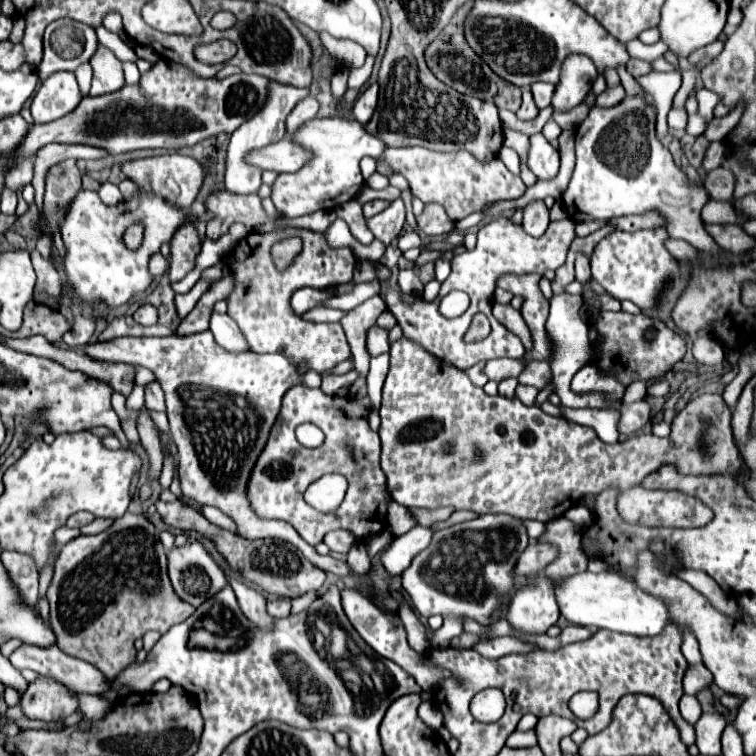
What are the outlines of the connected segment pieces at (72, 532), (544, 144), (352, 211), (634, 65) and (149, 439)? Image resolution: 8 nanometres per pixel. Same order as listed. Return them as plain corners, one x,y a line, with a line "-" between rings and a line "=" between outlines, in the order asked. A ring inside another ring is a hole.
61,526
55,530
55,540
57,540
57,546
65,546
69,540
77,538
81,532
75,530
75,528
69,528
69,526
=
533,134
527,164
539,180
551,180
559,172
559,150
551,146
543,134
=
357,200
345,202
345,206
339,206
335,212
337,212
337,216
341,220
347,222
353,238
357,238
361,244
367,246
367,244
371,244
375,240
375,236
371,234
371,230
365,226
365,216
363,216
361,204
=
631,60
629,64
627,64
627,70
631,72
631,76
641,76
641,74
647,74
647,72
651,72
651,64
647,64
647,62
641,62
641,60
=
147,414
139,416
137,428
139,428
141,444
149,456
149,480
157,480
161,474
161,464
163,464
163,450
159,444
159,432

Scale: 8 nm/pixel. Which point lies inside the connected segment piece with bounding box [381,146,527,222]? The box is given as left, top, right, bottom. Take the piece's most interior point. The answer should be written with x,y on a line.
456,180

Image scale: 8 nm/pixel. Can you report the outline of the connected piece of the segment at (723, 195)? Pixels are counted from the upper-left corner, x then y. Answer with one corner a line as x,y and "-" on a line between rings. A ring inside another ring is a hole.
715,168
713,172
707,174
703,186
709,192
711,200
719,200
719,202
727,202
733,198
733,186
735,186
735,178
729,170
725,168

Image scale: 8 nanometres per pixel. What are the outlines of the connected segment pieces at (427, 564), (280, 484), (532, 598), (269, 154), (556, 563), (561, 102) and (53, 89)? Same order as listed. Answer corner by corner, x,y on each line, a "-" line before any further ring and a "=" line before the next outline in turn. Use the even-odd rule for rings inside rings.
483,514
475,520
437,530
431,544
419,552
401,574
403,588
409,592
415,610
421,616
443,616
443,632
435,632
431,648
449,648
449,642
463,632
461,618
473,618
483,626
491,624
491,614
499,608
501,596
513,590
513,568
521,550
527,546
527,532
519,518
509,514
-
443,542
455,542
455,548
441,552
=
293,386
283,396
281,412
269,432
267,444
261,450
255,468
247,484
247,500
259,518
285,520
307,540
311,546
323,540
329,530
349,530
355,538
367,540
369,536
385,528
387,518
387,486
385,474
379,466
379,436
369,430
367,418
371,412
369,398
357,402
353,398
325,396
319,388
309,390
305,386
-
303,422
313,422
325,434
325,442
319,448
305,448
295,440
295,428
-
337,472
349,482
345,500
331,514
321,514
305,506
305,490
323,474
=
537,578
533,586
517,590
507,610
507,620
521,634
545,634
559,620
559,606
547,578
=
283,138
281,142
251,150
245,156
245,162
251,166
257,166
261,170
273,170
273,172
281,174
281,172
299,170
305,164
305,158
309,158
309,154
305,154
305,150
301,150
301,146
293,146
293,142
289,142
289,138
=
565,516
553,518
549,524
545,524
545,532
537,538
537,542
551,544
559,550
557,558
549,564
549,568
545,568
549,576
561,578
563,574
577,574
587,570
587,556
579,544
579,530
=
569,54
561,66
561,78
555,86
553,108
569,110
583,102
597,78
597,68
585,54
=
55,72
47,80
43,80
33,96
31,102
31,114
33,120
43,124
43,122
53,122
81,102
81,90
77,86
75,74
73,72

